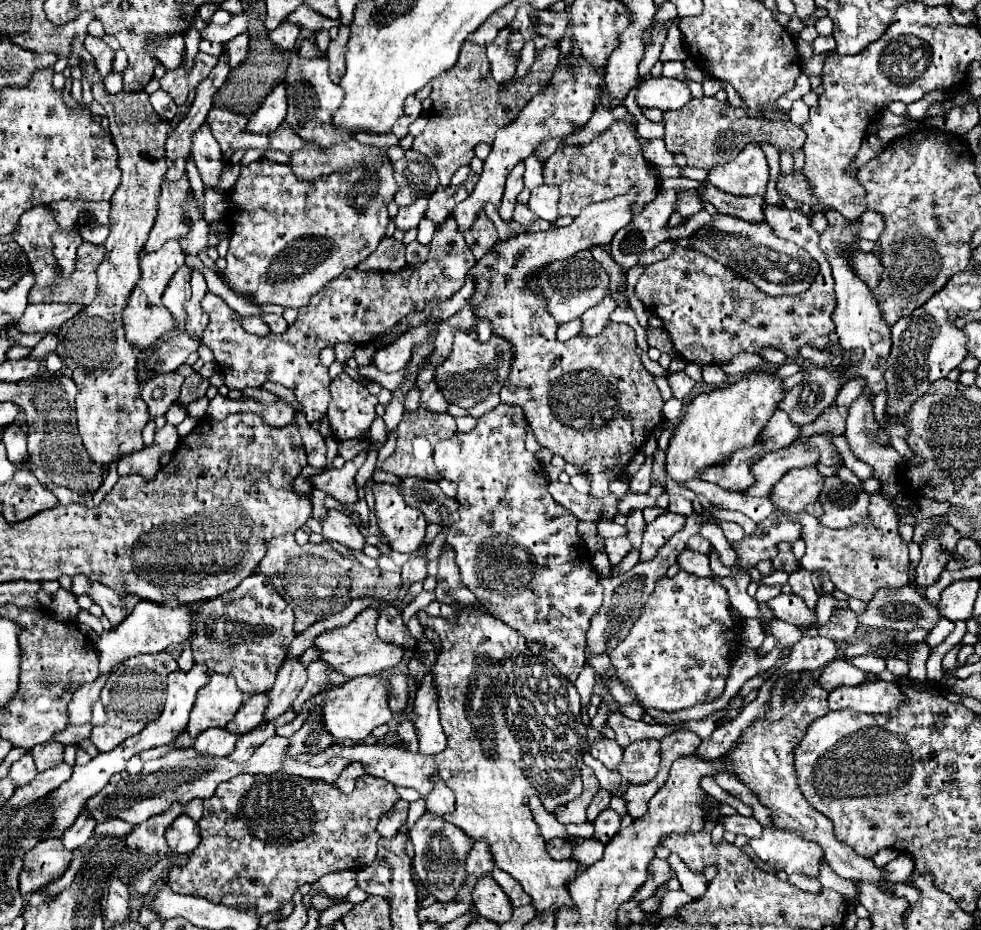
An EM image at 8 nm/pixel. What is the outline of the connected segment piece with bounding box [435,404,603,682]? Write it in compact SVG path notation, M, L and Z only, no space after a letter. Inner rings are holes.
M497 406L495 410L483 414L479 420L477 420L477 426L471 430L471 432L457 432L457 438L449 438L449 440L443 440L441 444L435 446L435 466L437 466L437 472L455 482L457 484L457 500L459 500L459 514L461 518L449 526L449 532L447 532L447 544L455 550L457 554L457 564L461 568L461 578L463 578L463 584L483 602L483 604L489 604L489 612L501 620L503 624L509 624L513 630L517 630L521 636L525 636L525 642L527 646L537 652L537 654L543 654L549 662L553 662L557 666L557 670L569 678L571 682L577 680L583 664L585 664L585 634L589 630L589 620L597 614L601 602L603 602L603 588L599 584L599 574L593 570L593 566L589 564L589 550L585 548L585 544L581 544L581 538L577 534L577 518L571 516L563 506L559 506L553 496L549 494L547 486L549 486L549 480L547 480L547 474L545 470L541 468L541 462L539 458L533 454L533 452L527 452L525 448L525 438L527 438L527 418L523 414L523 410L519 406Z

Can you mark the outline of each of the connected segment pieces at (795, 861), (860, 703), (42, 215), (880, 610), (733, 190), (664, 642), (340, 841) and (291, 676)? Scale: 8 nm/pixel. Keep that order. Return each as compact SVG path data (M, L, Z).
M767 824L761 830L761 838L751 838L747 844L761 862L785 870L787 874L799 872L817 876L819 872L821 848L793 830Z
M869 682L857 686L841 686L829 694L831 710L855 710L867 714L891 712L901 706L903 692L895 682Z
M37 204L37 206L29 208L29 212L23 212L19 218L15 242L25 250L29 264L33 268L33 274L35 274L35 284L29 290L29 304L37 304L37 302L63 302L63 304L67 304L67 302L73 302L73 304L89 306L97 294L95 268L103 260L105 248L102 245L91 244L89 240L83 240L81 246L77 248L75 272L71 276L63 276L63 272L57 266L57 260L53 258L51 234L55 230L59 230L59 224L53 218L53 210L49 204Z
M907 584L905 588L897 588L897 590L877 592L877 596L867 604L867 610L859 614L859 624L863 626L889 628L889 630L899 630L899 632L911 632L915 628L923 628L931 632L939 620L941 620L939 606L931 604L913 584Z
M747 144L739 156L709 174L709 182L735 196L765 196L769 182L769 166L757 144Z
M681 570L677 576L665 576L657 582L653 594L641 610L641 618L633 624L629 636L615 648L609 648L607 654L617 670L617 676L635 690L637 698L647 708L677 712L699 702L709 702L723 692L731 658L739 650L739 634L741 622L733 620L733 616L729 614L729 598L725 588L709 578L699 578Z
M275 772L275 774L241 774L235 776L233 780L227 780L225 784L217 786L217 792L205 800L205 814L199 820L199 832L201 832L201 842L195 848L195 852L191 854L189 862L185 866L179 866L171 872L169 884L175 892L181 894L193 894L193 896L203 896L209 902L221 902L225 906L231 908L243 908L243 910L251 910L255 908L257 914L269 914L269 912L279 912L281 906L289 904L293 894L303 886L303 884L313 884L317 882L323 874L331 874L331 872L343 872L343 870L361 870L363 866L369 866L375 858L377 858L377 842L379 842L379 834L377 834L377 822L381 816L385 816L387 812L393 810L393 804L397 804L400 799L396 794L395 786L383 779L373 778L373 776L361 776L355 784L355 790L351 794L341 794L331 790L331 784L325 780L309 780L303 776L293 776L293 774L285 774L285 772Z
M293 662L293 664L287 664L283 670L279 670L273 688L267 692L269 702L265 708L263 724L273 722L277 716L281 716L285 710L289 710L291 702L297 698L303 684L305 684L305 666L303 664Z

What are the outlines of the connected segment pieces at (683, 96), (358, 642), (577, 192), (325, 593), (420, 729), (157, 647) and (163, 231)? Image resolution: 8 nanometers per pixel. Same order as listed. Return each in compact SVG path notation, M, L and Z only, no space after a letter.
M649 78L637 92L637 104L645 108L679 110L689 100L689 86L677 78Z
M367 608L361 614L357 614L357 618L353 622L349 622L347 626L339 626L339 628L333 628L333 630L317 636L313 646L319 652L319 660L329 664L333 670L341 672L345 678L355 678L361 674L381 674L381 672L393 668L395 664L399 664L399 660L403 658L405 652L403 652L403 648L385 644L377 636L377 632L375 632L377 616L379 616L377 610Z
M619 122L617 126L609 128L607 134L597 136L589 144L559 146L543 164L545 184L555 184L561 190L559 216L565 216L565 214L577 216L583 204L601 202L605 198L625 194L629 186L639 188L637 208L635 208L635 212L639 212L649 200L653 200L653 196L657 196L657 176L655 172L649 172L649 164L645 162L643 152L641 156L639 152L641 152L641 146L637 144L635 124L627 124L627 122Z
M291 534L267 542L267 552L261 558L255 574L275 576L277 592L295 612L295 626L293 626L295 634L301 634L311 624L341 612L355 598L371 596L381 600L381 608L387 608L395 602L401 590L401 574L383 572L379 568L369 570L363 564L359 564L353 556L343 558L327 542L321 544L309 542L305 546L299 546Z
M431 672L425 678L423 686L415 692L413 698L413 726L419 740L419 754L425 756L437 756L445 750L447 740L443 734L443 726L439 722L439 710L437 710L437 692L431 684Z
M141 600L133 612L111 630L105 630L97 640L97 654L101 662L101 674L111 674L127 658L135 654L157 654L171 644L179 644L191 636L191 630L179 628L179 608L165 608L147 600Z
M183 176L177 182L169 182L169 180L163 182L157 218L151 228L149 242L143 246L143 252L157 250L167 238L179 238L185 234L183 212L181 212L181 200L185 200L185 192L189 192L187 176Z

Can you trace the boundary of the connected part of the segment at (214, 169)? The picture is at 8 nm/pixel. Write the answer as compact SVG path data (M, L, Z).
M201 124L197 132L191 136L191 156L201 172L201 178L207 186L217 186L219 184L219 174L223 170L223 160L221 160L221 148L217 140L211 134L209 124Z

